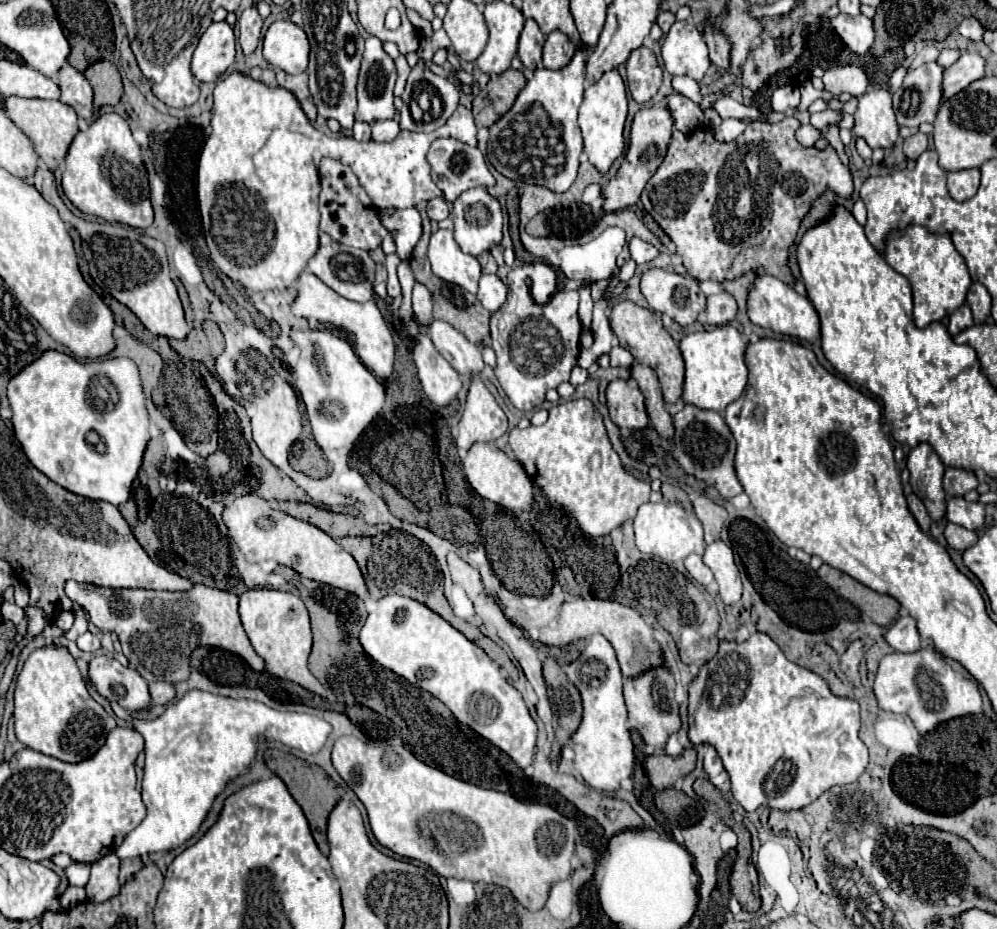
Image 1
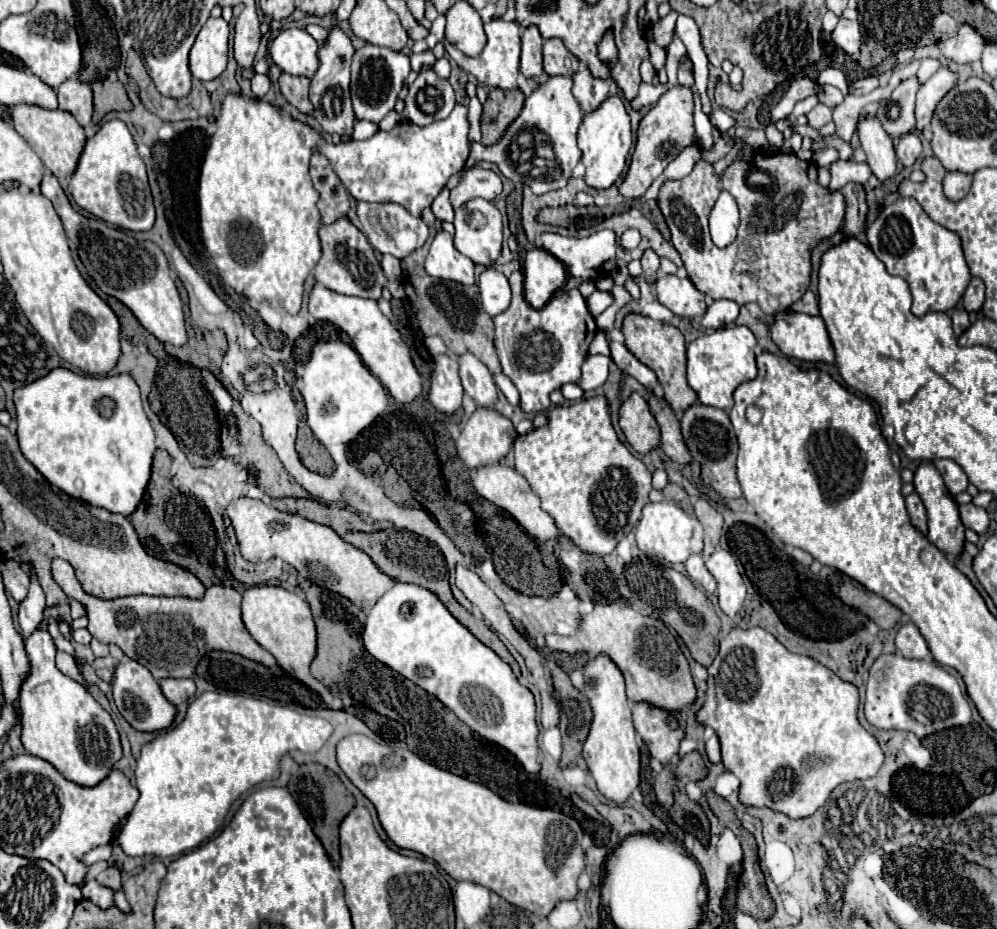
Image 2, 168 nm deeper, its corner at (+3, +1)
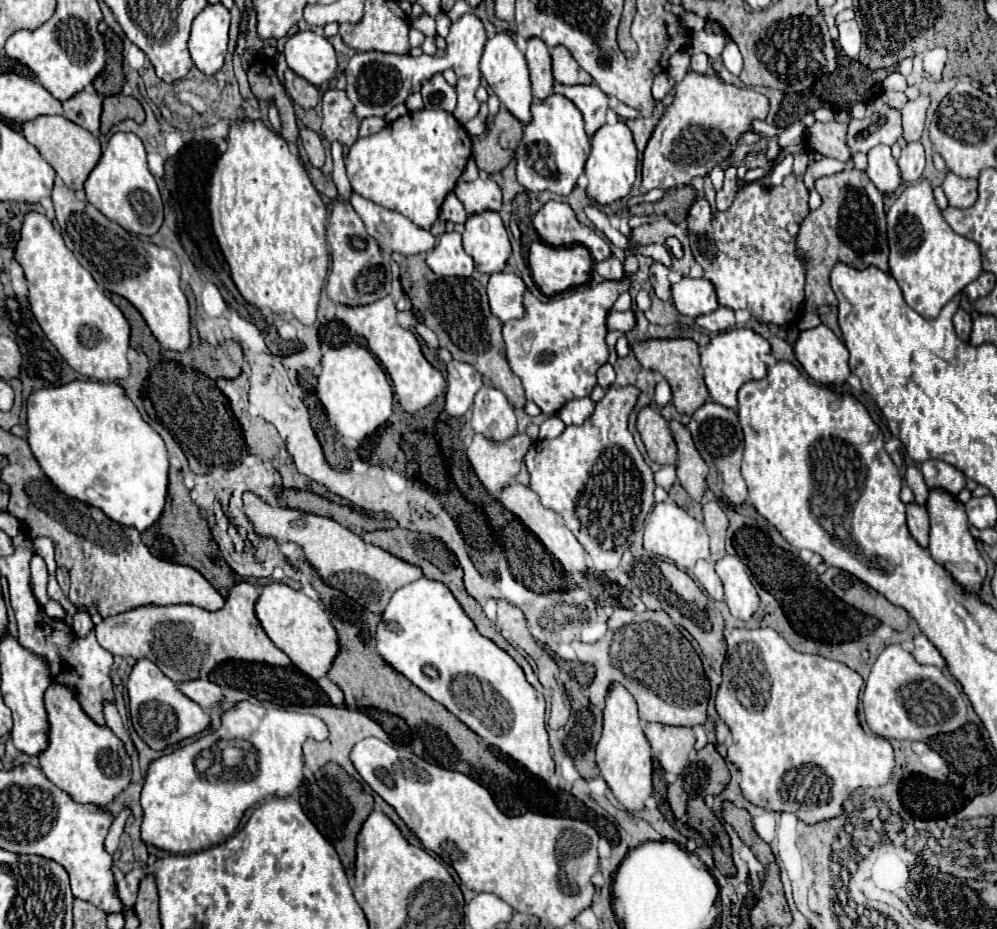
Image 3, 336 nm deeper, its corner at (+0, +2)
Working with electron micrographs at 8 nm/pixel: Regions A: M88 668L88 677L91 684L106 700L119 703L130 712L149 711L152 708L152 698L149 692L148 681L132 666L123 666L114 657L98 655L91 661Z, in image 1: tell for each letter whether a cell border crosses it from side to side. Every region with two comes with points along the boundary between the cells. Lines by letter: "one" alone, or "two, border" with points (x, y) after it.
A: one

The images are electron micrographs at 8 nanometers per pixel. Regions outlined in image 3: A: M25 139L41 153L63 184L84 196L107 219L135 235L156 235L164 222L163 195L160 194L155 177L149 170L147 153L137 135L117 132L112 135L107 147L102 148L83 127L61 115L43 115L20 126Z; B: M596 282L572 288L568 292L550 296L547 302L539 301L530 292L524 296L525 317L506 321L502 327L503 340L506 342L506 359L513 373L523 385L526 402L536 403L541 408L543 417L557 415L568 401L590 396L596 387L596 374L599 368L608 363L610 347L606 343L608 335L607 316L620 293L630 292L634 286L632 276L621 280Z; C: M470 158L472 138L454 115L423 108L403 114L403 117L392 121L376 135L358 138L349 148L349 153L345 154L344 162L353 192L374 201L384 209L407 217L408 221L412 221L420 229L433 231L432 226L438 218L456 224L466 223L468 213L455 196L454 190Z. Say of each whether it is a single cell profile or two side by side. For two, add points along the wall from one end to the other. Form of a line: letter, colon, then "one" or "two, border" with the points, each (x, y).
A: two, border (102, 148), (98, 162), (83, 183), (83, 192)
B: one
C: two, border (453, 192), (450, 191), (446, 195), (439, 210), (440, 217)

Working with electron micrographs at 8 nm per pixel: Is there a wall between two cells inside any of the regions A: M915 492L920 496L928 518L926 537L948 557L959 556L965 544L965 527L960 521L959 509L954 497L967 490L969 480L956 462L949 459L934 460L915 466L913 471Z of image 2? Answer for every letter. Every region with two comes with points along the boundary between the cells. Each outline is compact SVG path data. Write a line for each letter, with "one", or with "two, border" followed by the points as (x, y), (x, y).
A: two, border (933, 461), (932, 463), (945, 488), (954, 496)

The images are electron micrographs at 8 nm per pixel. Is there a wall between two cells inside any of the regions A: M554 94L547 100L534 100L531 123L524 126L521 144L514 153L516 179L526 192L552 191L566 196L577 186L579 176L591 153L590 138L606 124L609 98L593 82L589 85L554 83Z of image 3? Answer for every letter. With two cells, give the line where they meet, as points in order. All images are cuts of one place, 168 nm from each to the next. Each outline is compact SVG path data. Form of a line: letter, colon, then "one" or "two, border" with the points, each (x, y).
A: two, border (554, 94), (557, 93), (564, 96), (578, 110), (582, 116), (584, 131), (589, 138)

